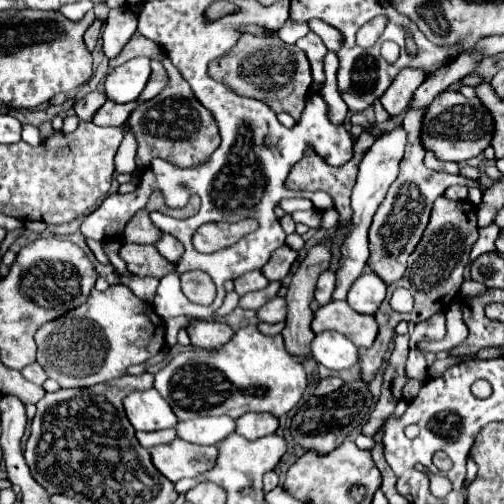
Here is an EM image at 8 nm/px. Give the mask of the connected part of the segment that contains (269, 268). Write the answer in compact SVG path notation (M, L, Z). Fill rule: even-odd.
M283 244L281 248L277 248L277 250L273 252L273 256L271 256L269 262L261 268L261 272L263 272L263 276L265 276L267 280L283 280L283 278L289 274L291 264L295 262L295 258L297 258L297 252L295 252L293 248L289 248L287 244Z

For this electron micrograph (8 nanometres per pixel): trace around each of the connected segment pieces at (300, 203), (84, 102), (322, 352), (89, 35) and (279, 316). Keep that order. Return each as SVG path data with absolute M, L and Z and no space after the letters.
M287 198L287 200L283 200L279 206L281 206L287 214L293 214L295 210L309 210L309 208L313 208L313 204L311 204L309 200L305 200L305 198Z
M95 90L95 92L89 92L87 96L83 96L81 100L77 100L73 110L79 116L79 120L91 120L105 100L107 100L107 96Z
M319 332L311 342L313 358L331 370L351 368L357 364L357 346L339 332Z
M95 20L95 22L87 28L87 32L85 32L85 44L87 44L89 50L95 48L101 32L103 32L103 22L101 22L101 20Z
M273 298L269 300L265 306L261 306L257 310L257 318L259 322L267 322L267 324L275 324L275 322L283 322L285 320L285 312L287 312L287 306L285 306L285 298Z

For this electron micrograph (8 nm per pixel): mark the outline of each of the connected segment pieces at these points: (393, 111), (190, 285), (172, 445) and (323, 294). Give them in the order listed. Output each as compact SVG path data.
M403 68L395 76L395 80L387 88L387 92L381 96L383 108L391 116L399 116L407 108L407 102L413 98L419 84L425 82L425 78L427 78L427 74L421 72L421 68Z
M187 272L181 276L181 284L191 302L211 304L215 298L215 284L205 272Z
M173 440L169 444L149 448L149 454L153 466L163 476L167 476L171 482L179 482L181 478L193 478L213 468L217 458L217 448Z
M323 272L317 280L317 288L315 288L315 300L319 304L327 304L329 296L333 296L335 290L335 274L333 272Z

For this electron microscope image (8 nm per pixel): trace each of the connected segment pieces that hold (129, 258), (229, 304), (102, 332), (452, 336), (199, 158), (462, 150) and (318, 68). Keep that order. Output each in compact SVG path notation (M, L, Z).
M123 244L119 250L119 256L125 260L127 270L135 276L155 276L163 278L173 270L173 262L165 260L153 246L141 246L141 244Z
M231 292L231 294L227 294L225 296L225 302L223 302L223 306L214 313L211 319L215 320L216 318L221 318L221 316L227 316L235 306L237 306L237 300L239 300L239 296L235 294L235 292Z
M125 284L109 286L105 292L91 290L85 304L67 312L59 320L51 320L37 330L37 362L61 388L87 388L125 374L127 366L143 364L153 358L165 344L165 322L153 312L153 306L137 298Z
M454 299L447 308L447 334L439 342L421 342L417 344L417 350L425 352L441 352L441 350L451 350L453 346L461 344L467 338L467 326L461 318L461 300Z
M163 58L161 64L165 66L169 76L167 86L157 94L157 98L139 104L139 108L127 120L139 142L135 162L139 168L147 168L153 158L163 158L181 168L201 164L209 160L209 156L219 146L219 130L215 118L205 106L199 104L189 82L181 76L173 62L169 58Z
M455 90L441 92L433 104L425 112L425 120L421 122L421 144L425 144L425 150L435 152L439 160L447 162L465 162L477 154L481 154L493 136L493 120L487 108L477 100L467 100L463 94Z
M309 32L305 38L299 40L299 48L307 54L309 64L311 64L311 74L313 74L313 82L319 84L319 88L325 86L325 72L323 72L323 56L327 52L325 44L321 42L321 38L313 32Z

